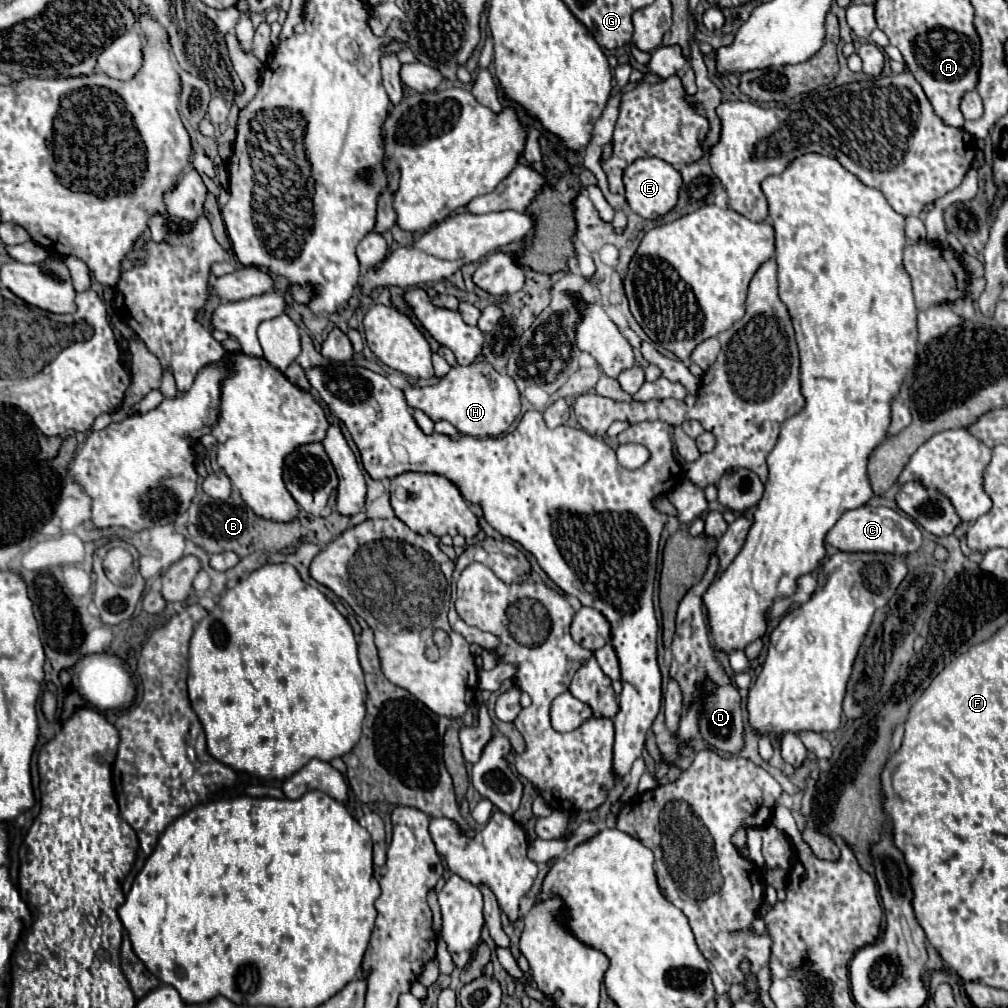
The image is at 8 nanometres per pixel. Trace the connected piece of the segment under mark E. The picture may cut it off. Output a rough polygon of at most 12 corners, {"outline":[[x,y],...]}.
{"outline":[[660,158],[626,168],[632,212],[654,220],[676,206],[682,176]]}

